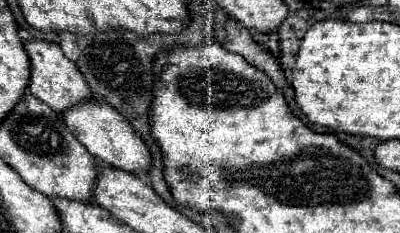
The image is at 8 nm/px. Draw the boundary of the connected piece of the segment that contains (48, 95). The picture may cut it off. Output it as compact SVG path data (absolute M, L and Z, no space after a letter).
M30 41L30 43L26 43L26 53L28 53L30 65L32 65L32 77L30 77L28 89L34 97L38 97L40 101L50 105L52 111L64 113L80 103L86 103L92 97L84 75L78 71L78 67L70 59L64 57L64 53L58 45L46 43L46 41Z

